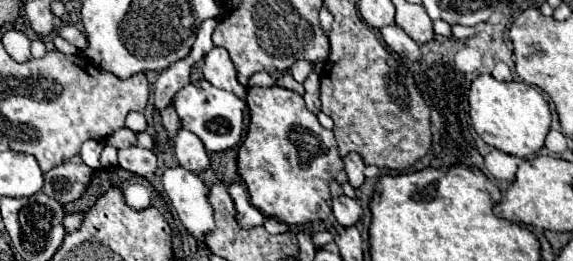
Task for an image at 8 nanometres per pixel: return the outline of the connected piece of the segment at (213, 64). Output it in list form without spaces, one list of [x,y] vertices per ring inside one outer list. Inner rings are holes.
[[[213,47],[209,55],[205,55],[203,77],[217,89],[225,89],[237,93],[237,97],[247,97],[247,87],[237,81],[237,71],[229,59],[229,53],[221,47]]]

